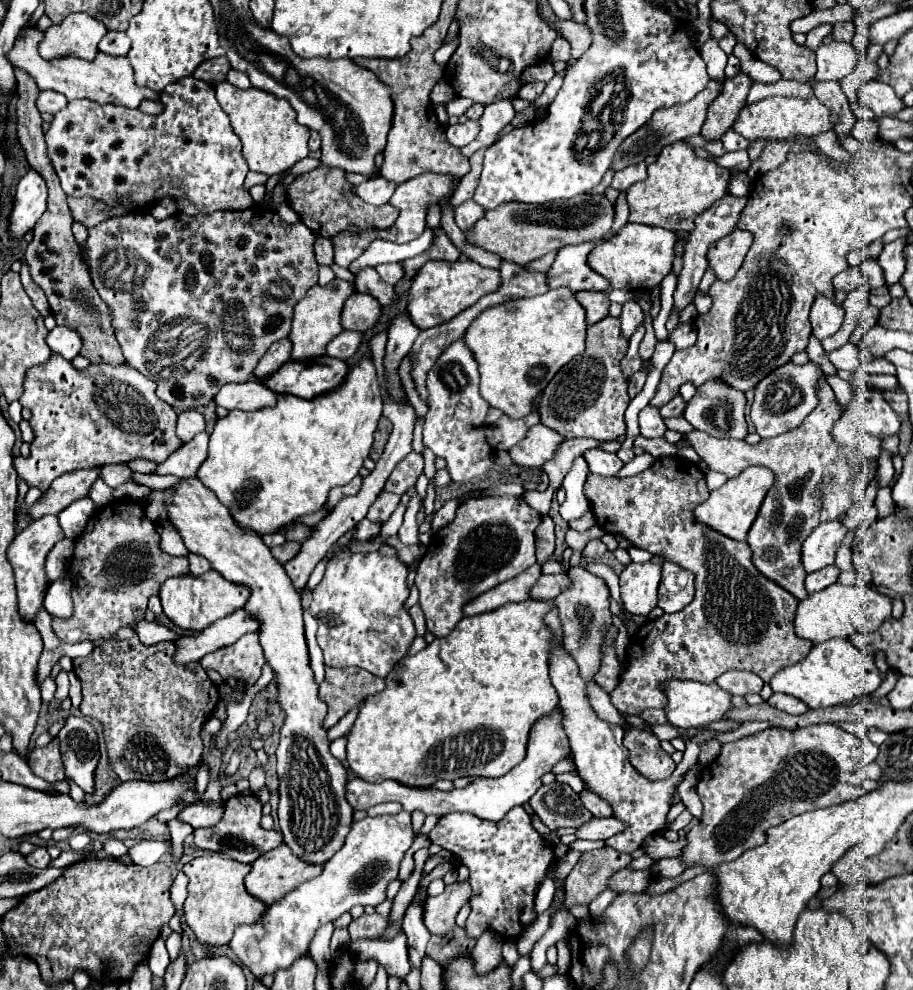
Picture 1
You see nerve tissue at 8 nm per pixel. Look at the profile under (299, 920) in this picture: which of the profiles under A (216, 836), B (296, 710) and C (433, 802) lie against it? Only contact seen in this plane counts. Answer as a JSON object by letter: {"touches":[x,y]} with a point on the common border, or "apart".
{"A":"apart","B":{"touches":[342,847]},"C":{"touches":[405,810]}}

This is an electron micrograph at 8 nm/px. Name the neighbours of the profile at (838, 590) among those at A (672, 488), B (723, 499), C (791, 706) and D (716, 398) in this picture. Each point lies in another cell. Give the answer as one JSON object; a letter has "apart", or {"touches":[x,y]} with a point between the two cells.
{"A":{"touches":[795,630]},"B":"apart","C":"apart","D":"apart"}

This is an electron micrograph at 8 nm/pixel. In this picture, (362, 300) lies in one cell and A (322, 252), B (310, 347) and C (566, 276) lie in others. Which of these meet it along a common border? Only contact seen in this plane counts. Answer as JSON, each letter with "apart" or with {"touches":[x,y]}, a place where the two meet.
{"A":"apart","B":{"touches":[342,309]},"C":"apart"}

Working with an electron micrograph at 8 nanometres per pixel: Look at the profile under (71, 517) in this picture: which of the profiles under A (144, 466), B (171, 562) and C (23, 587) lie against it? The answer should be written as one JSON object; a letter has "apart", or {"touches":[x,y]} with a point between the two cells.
{"A":"apart","B":{"touches":[87,524]},"C":{"touches":[60,525]}}

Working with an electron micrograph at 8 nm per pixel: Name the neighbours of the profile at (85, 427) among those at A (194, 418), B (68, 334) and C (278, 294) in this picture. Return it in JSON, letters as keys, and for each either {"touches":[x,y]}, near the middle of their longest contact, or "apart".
{"A":{"touches":[175,430]},"B":{"touches":[62,355]},"C":{"touches":[153,381]}}

